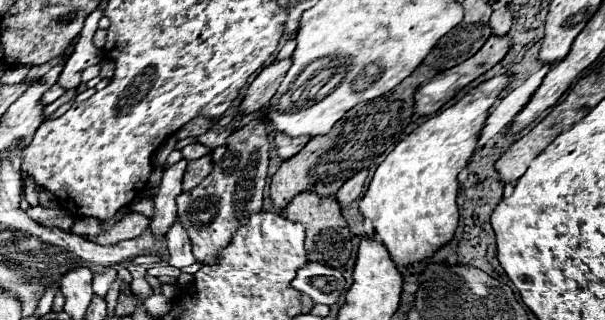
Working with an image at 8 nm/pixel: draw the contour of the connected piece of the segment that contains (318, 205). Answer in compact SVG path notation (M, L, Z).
M301 192L293 202L285 208L285 216L293 222L301 222L307 228L307 256L309 260L325 262L333 268L341 268L353 254L353 232L347 226L347 220L341 214L341 206L335 196L319 196L315 192Z

